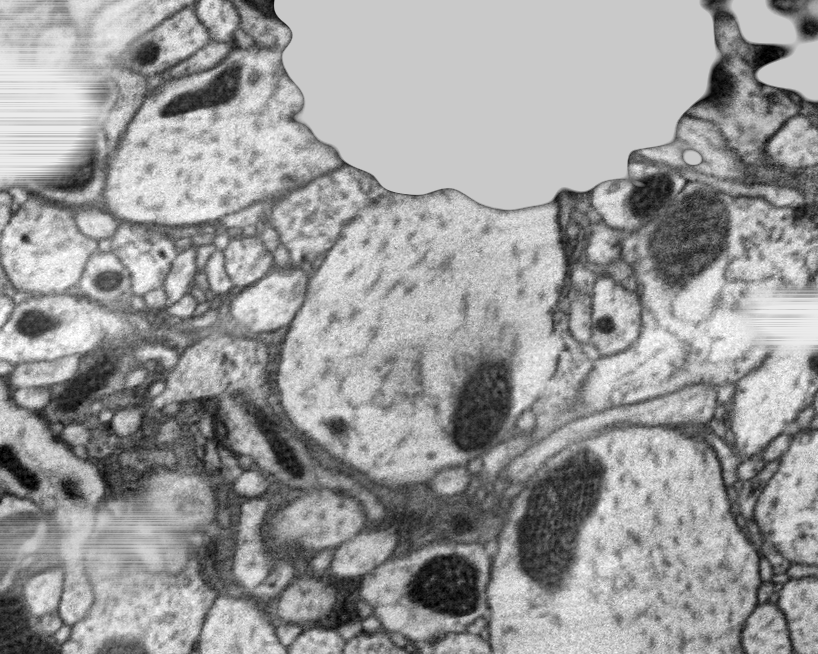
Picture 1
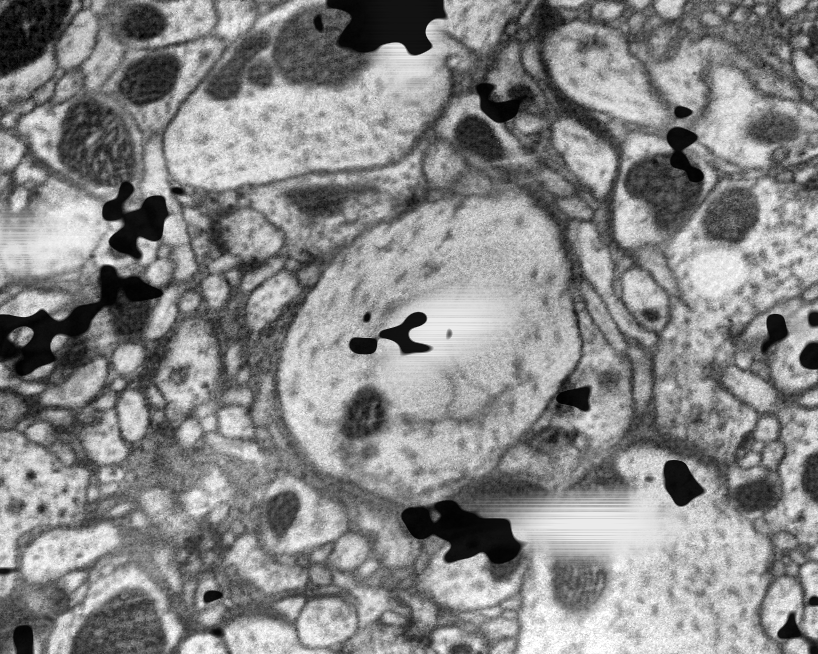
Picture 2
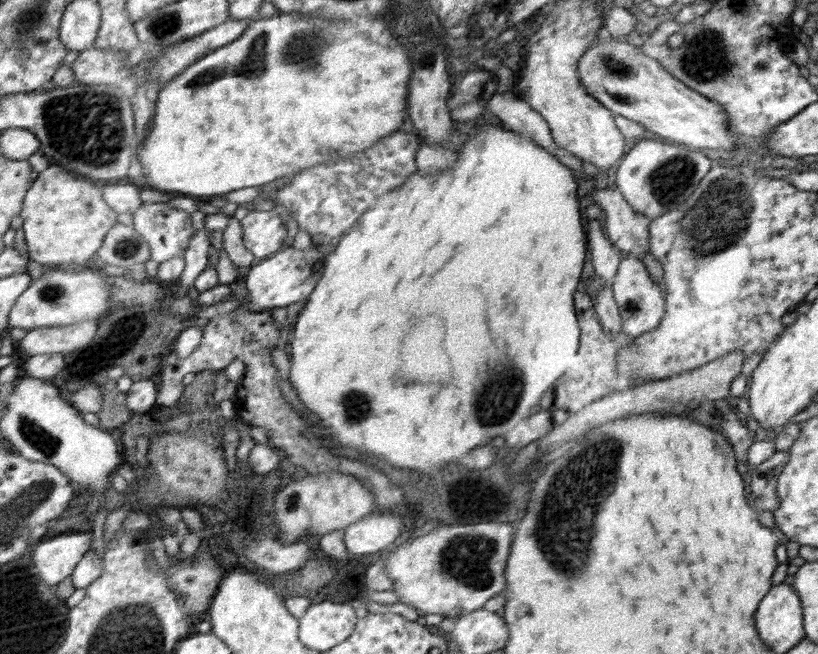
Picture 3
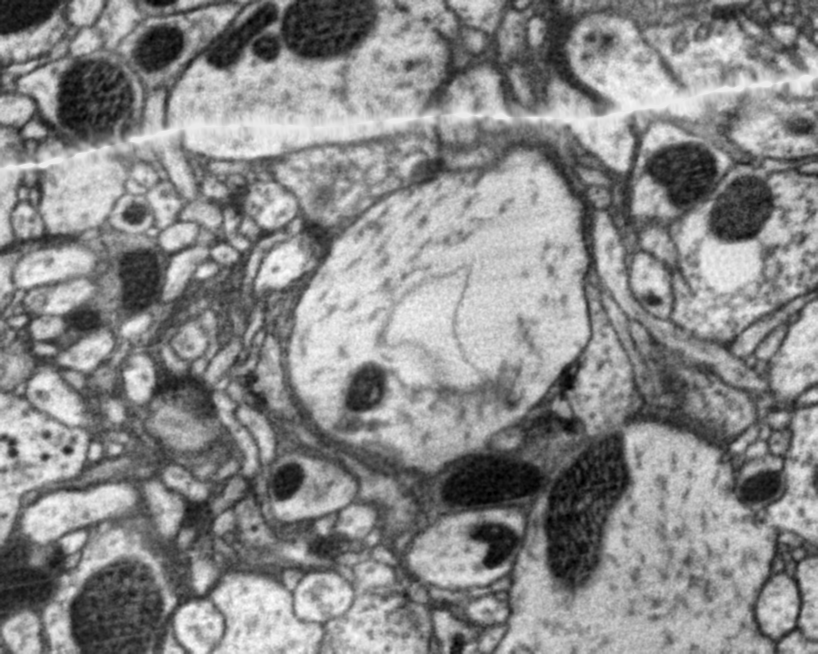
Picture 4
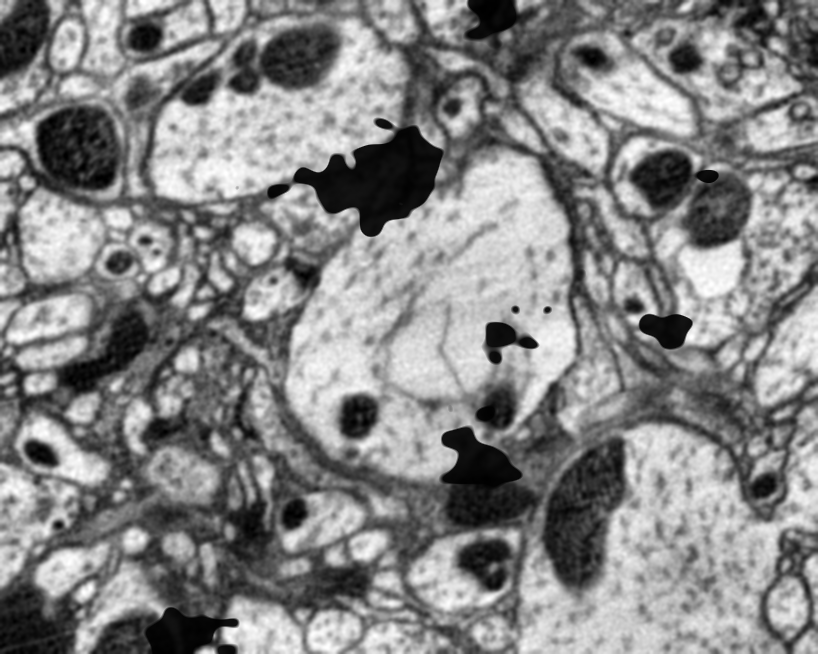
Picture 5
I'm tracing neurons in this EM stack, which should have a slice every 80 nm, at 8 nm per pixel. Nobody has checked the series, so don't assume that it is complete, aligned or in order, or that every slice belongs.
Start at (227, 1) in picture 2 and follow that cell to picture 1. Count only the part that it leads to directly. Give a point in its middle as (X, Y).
(220, 16)

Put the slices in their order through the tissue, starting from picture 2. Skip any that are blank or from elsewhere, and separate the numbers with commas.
2, 4, 5, 3, 1

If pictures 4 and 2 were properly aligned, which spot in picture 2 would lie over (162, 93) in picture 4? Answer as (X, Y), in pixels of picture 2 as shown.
(157, 125)

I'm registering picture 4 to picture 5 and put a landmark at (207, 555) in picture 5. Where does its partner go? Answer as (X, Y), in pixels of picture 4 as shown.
(202, 512)

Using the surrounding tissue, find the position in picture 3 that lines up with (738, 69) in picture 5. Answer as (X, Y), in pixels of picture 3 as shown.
(749, 76)

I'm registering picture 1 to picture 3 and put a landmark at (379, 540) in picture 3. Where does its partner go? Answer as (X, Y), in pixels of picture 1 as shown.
(364, 566)

